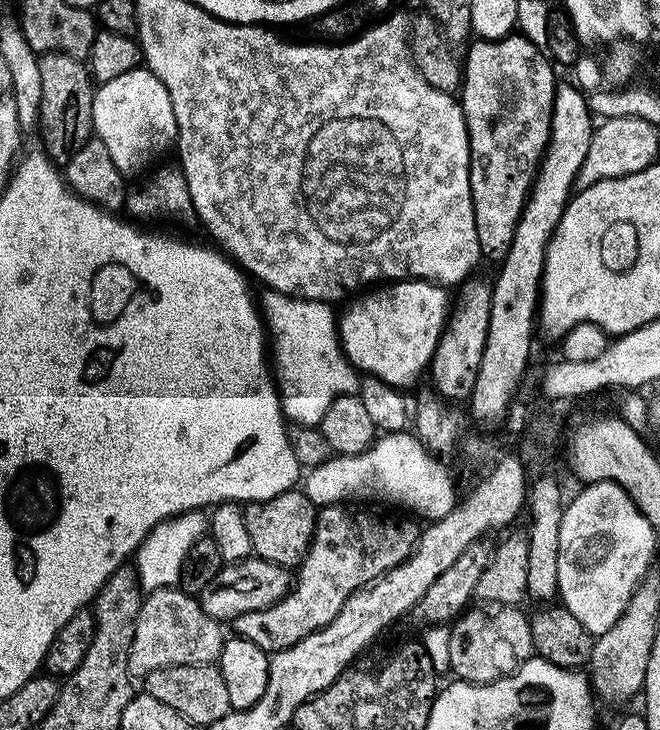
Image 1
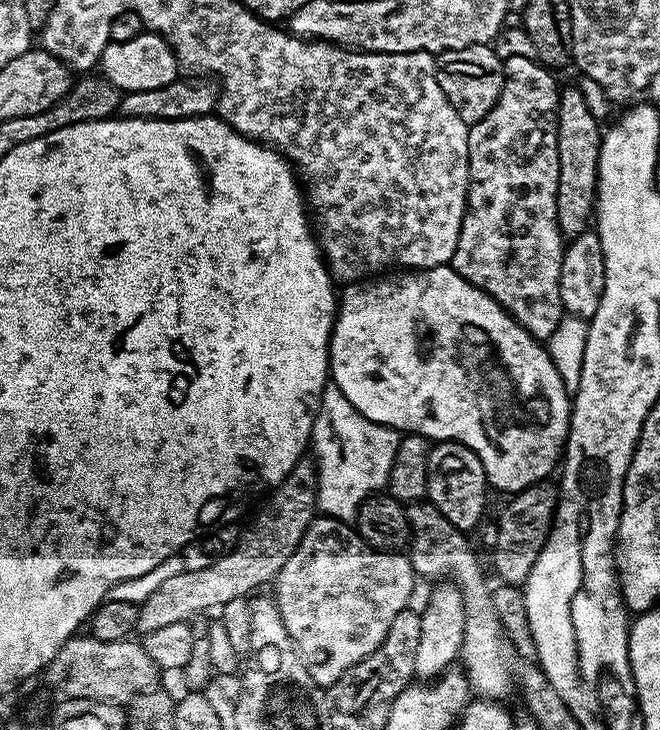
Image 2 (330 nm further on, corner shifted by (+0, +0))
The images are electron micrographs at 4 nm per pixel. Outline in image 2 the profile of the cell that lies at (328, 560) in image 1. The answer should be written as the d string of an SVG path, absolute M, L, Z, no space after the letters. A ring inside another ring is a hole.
M320 514L313 519L312 525L306 530L306 534L300 543L300 549L294 554L290 554L290 562L286 562L286 566L282 566L282 570L277 574L274 581L274 589L276 588L274 602L282 614L282 622L286 622L288 636L300 652L300 657L304 660L304 665L310 674L310 678L314 678L314 682L319 688L327 690L331 688L334 682L338 682L338 678L342 678L342 674L346 674L346 670L350 670L358 662L362 662L362 658L366 658L370 654L374 654L374 650L378 650L378 646L386 638L386 634L390 630L390 622L394 622L394 618L398 618L398 614L403 608L409 607L412 588L417 583L416 571L412 568L412 563L408 561L408 557L403 551L379 552L360 537L359 531L351 523Z

